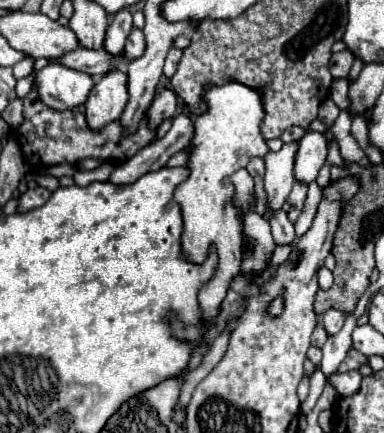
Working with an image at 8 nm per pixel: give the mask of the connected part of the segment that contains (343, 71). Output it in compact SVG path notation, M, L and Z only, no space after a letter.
M346 48L338 54L332 54L332 60L330 60L330 72L334 78L348 78L348 72L352 68L352 62L354 62L354 54Z

